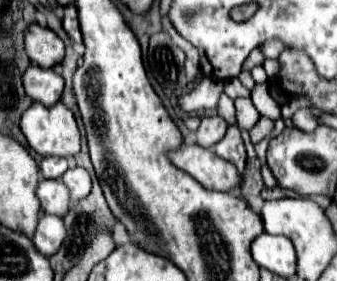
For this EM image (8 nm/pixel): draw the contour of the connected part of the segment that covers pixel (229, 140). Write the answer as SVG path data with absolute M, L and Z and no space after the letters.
M234 124L228 126L226 136L224 136L218 144L214 144L212 150L214 150L220 158L232 162L232 164L238 168L238 172L244 170L246 150L244 150L244 142L242 142L242 136L240 136L240 128L238 128L238 126L234 126Z

